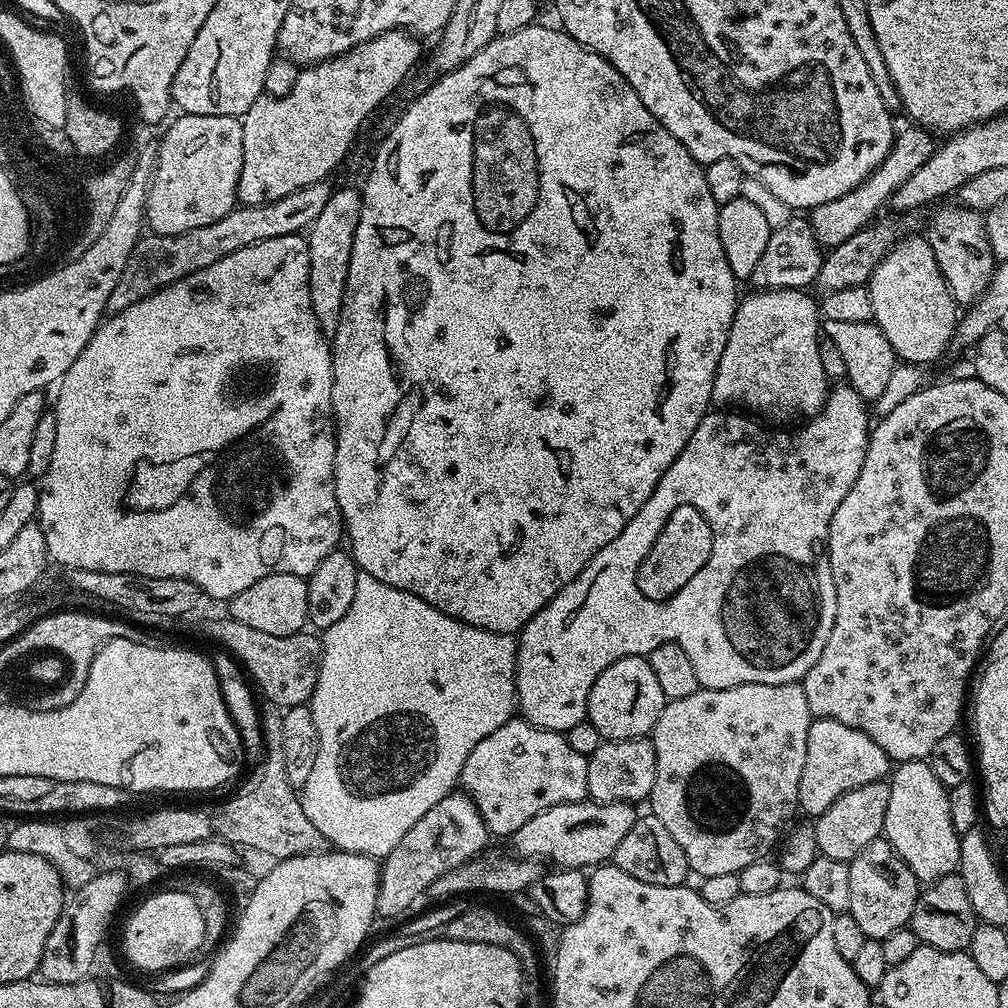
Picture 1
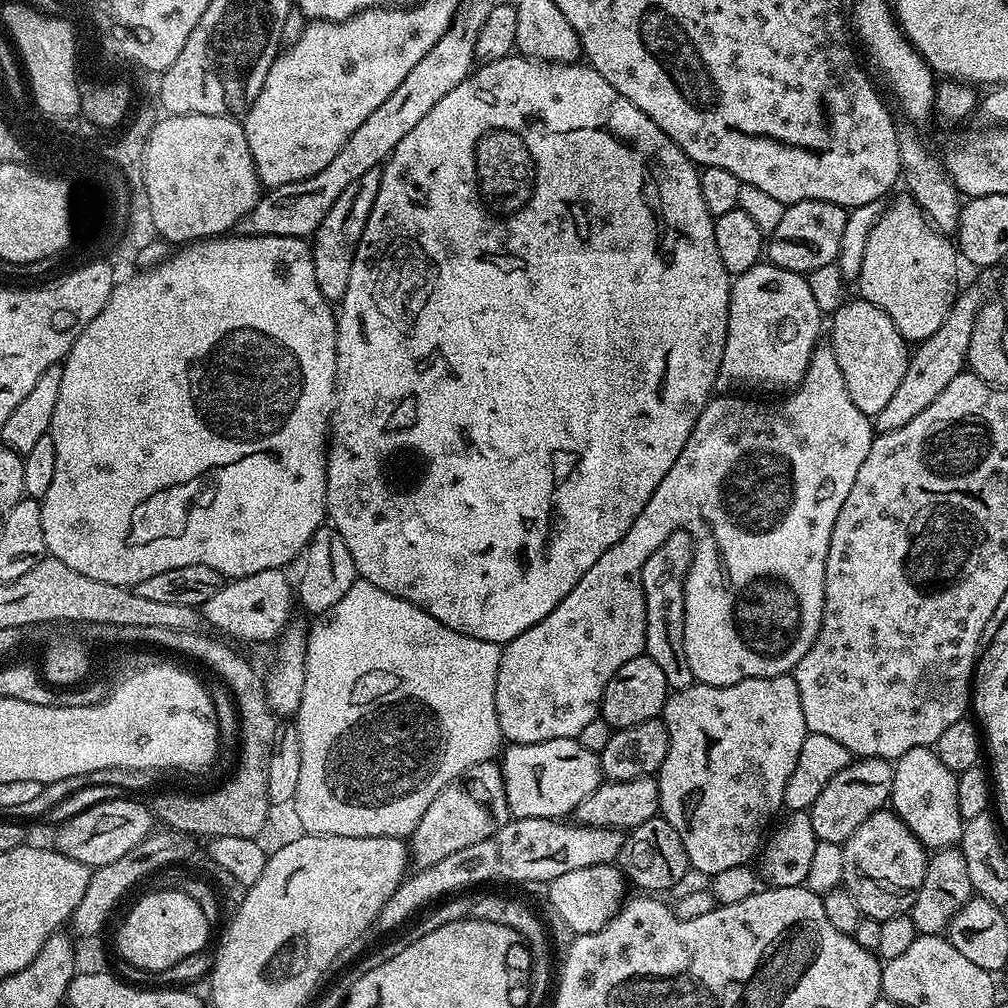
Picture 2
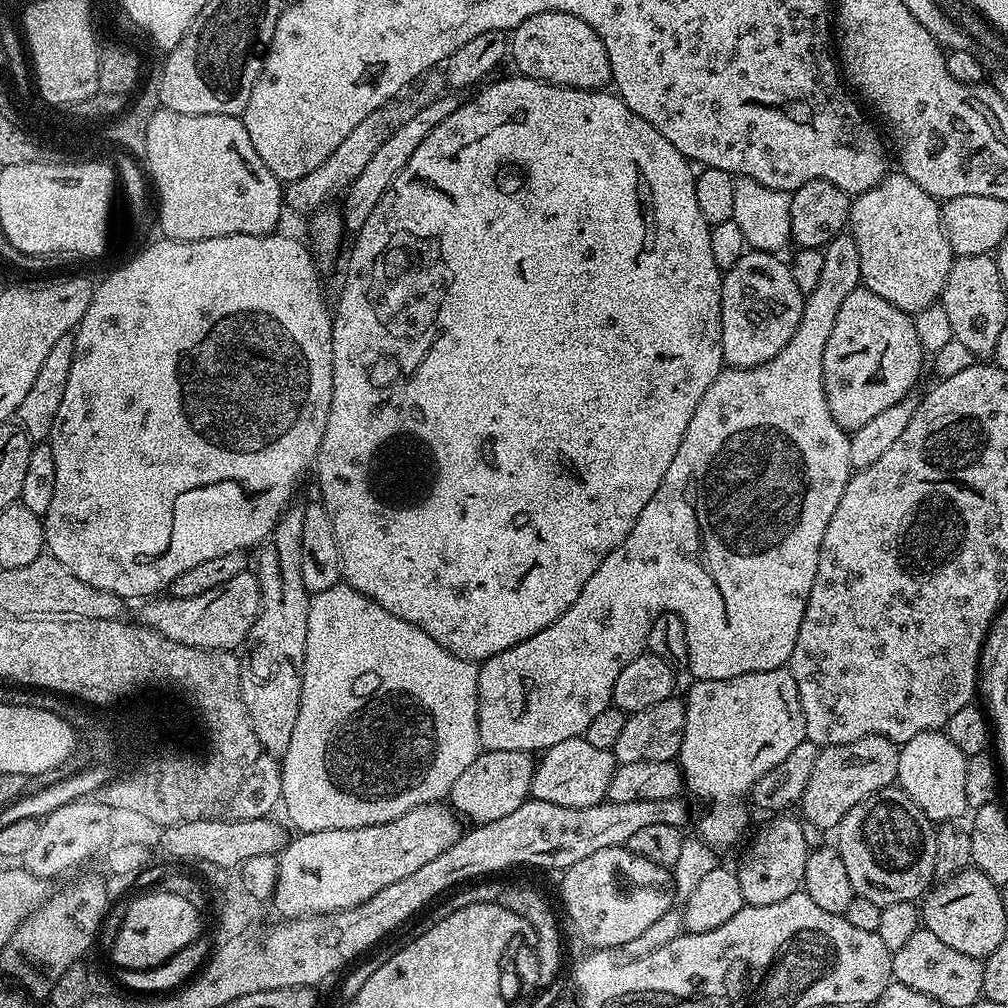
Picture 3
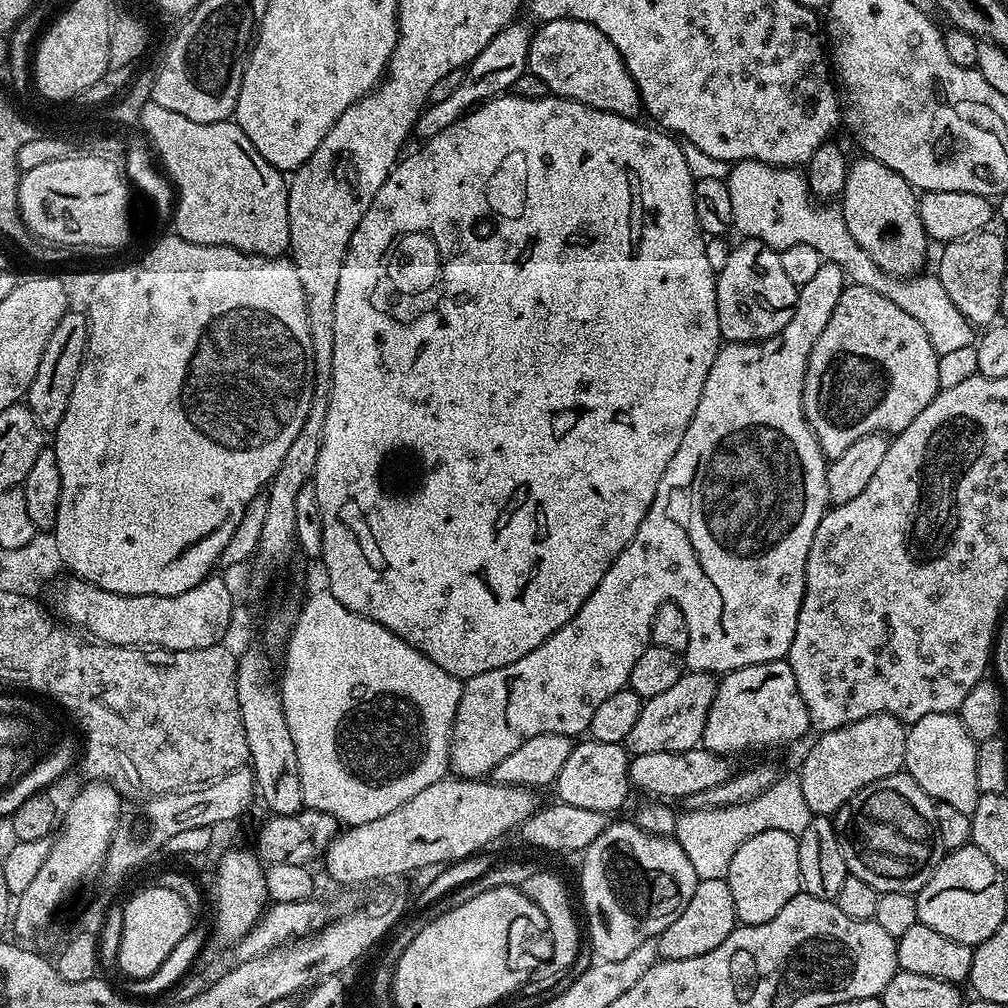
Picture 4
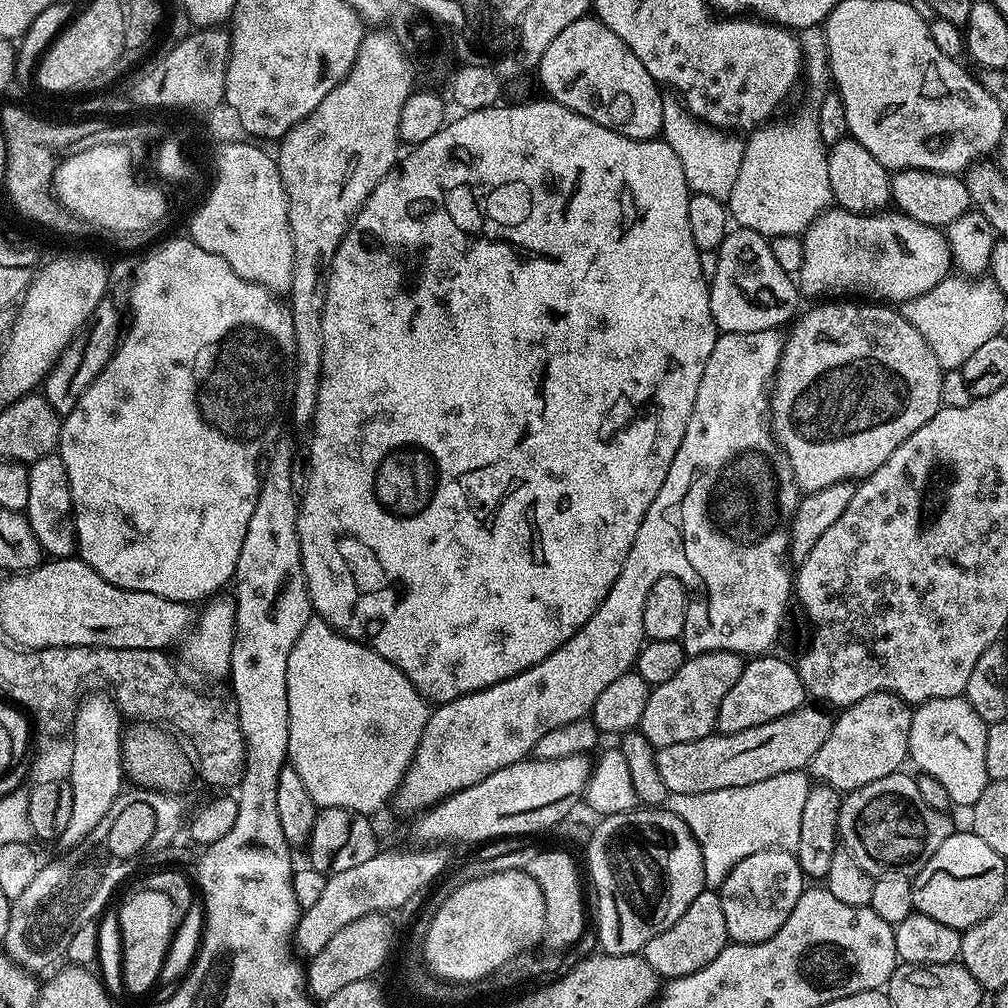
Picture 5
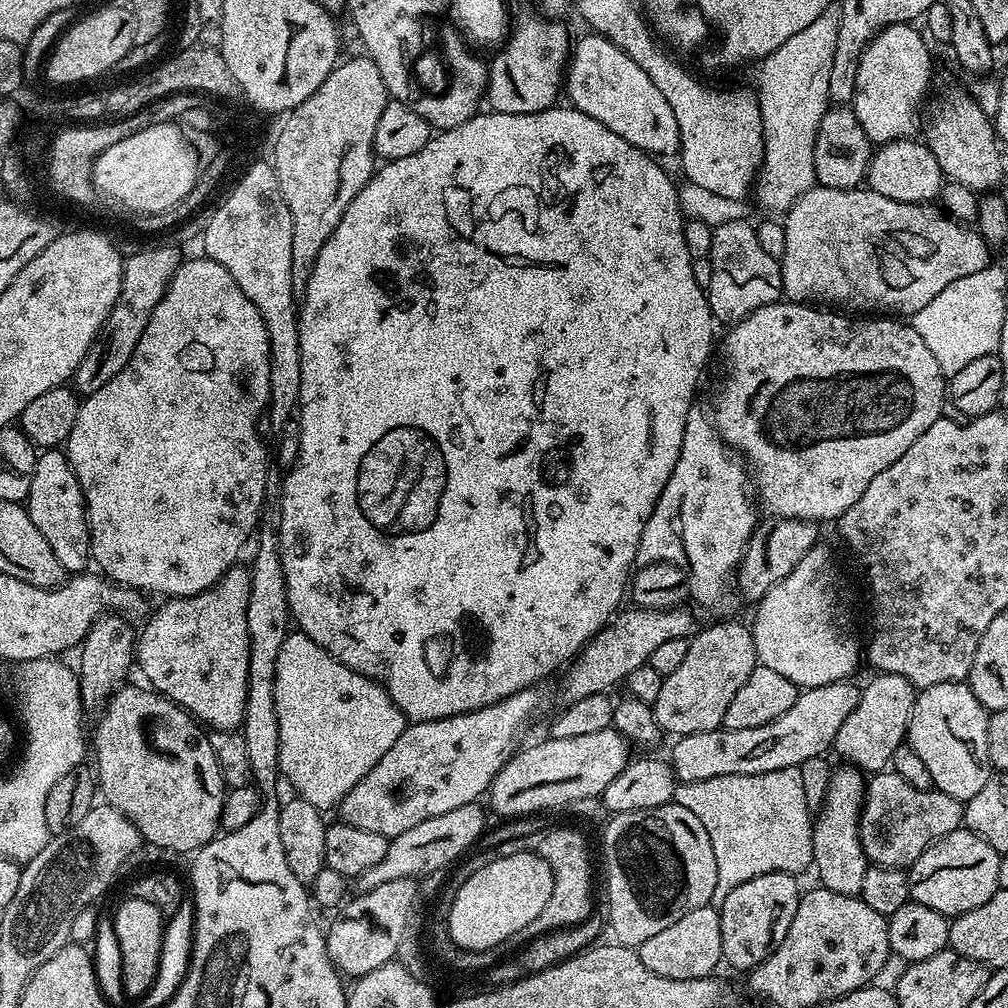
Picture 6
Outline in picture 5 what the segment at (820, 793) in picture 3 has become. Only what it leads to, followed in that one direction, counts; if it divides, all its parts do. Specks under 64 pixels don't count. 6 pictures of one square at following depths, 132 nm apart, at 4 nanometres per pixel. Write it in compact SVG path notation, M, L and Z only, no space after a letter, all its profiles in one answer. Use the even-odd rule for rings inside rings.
M871 692L862 702L854 702L849 708L843 709L833 719L832 729L814 754L810 765L810 776L813 781L825 784L841 794L847 794L866 786L870 782L878 782L878 778L886 778L890 774L901 771L909 759L908 743L910 742L910 722L913 709L902 698L889 692Z

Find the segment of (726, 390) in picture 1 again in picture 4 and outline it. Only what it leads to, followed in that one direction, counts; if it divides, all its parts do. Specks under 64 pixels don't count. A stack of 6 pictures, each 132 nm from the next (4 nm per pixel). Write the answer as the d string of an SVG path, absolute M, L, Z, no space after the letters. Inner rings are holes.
M741 239L716 277L716 305L721 337L728 342L769 340L796 313L798 286L782 271L779 251L760 240Z

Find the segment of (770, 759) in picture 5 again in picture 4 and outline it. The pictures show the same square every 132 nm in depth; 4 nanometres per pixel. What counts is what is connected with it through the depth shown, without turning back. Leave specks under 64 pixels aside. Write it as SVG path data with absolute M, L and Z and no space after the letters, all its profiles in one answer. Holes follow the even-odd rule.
M697 746L690 750L682 750L681 752L667 752L662 750L659 754L638 754L632 756L628 762L628 783L633 789L636 788L640 792L646 792L650 798L667 798L672 802L682 802L690 794L702 794L702 790L710 790L712 786L718 786L722 782L726 782L730 777L729 757L720 756L716 752L709 752L703 746Z

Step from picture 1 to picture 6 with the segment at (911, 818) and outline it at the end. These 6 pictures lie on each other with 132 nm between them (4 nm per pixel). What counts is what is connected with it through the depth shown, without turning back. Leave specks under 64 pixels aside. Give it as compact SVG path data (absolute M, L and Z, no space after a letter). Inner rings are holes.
M942 682L917 691L906 740L930 770L935 791L967 802L994 775L990 750L986 746L989 715L967 683Z

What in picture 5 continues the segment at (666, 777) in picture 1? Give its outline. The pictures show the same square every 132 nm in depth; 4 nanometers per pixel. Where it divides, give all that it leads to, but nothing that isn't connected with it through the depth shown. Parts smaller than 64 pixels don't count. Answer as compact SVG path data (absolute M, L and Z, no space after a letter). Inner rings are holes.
M765 654L749 659L742 670L742 678L734 682L734 686L722 698L722 706L718 710L717 729L721 733L750 730L750 726L762 726L762 722L774 722L774 718L782 718L794 710L805 707L806 693L800 675L796 673L796 665L791 659L783 660L777 654Z

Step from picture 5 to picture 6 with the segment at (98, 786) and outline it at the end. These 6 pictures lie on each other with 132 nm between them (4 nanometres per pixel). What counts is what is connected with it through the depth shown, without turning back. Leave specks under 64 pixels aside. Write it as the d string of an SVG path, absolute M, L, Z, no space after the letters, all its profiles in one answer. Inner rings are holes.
M105 614L94 621L82 645L84 653L78 663L80 697L85 709L103 709L109 696L125 683L128 671L134 668L134 649L138 632L129 621L119 614Z

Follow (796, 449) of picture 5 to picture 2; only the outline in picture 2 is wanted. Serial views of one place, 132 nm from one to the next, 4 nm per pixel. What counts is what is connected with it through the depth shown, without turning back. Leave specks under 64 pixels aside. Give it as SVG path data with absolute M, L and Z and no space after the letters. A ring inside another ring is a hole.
M862 298L855 299L845 299L843 306L831 313L830 343L834 358L838 358L838 370L842 370L842 378L846 378L846 390L850 390L854 406L858 406L862 414L875 418L878 410L890 402L894 390L898 390L902 374L906 374L910 344L902 338L898 326L890 322L890 314L886 314L886 310L878 310L878 306Z

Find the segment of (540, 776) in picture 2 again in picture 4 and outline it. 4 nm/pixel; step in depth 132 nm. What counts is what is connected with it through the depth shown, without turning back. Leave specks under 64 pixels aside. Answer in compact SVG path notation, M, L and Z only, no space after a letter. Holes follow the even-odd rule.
M591 738L581 739L573 747L570 758L566 758L562 770L558 770L558 778L554 785L555 799L559 803L578 806L582 810L598 810L605 814L613 814L612 812L618 811L628 800L629 759L630 753L624 744L598 742Z

